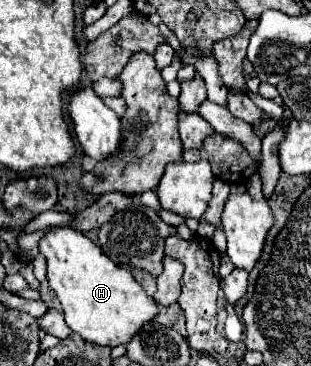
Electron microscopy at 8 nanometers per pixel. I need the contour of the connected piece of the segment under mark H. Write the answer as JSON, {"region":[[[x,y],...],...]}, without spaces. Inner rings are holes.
{"region":[[[55,227],[45,233],[45,237],[39,241],[39,253],[47,261],[47,281],[49,287],[55,291],[55,295],[61,301],[63,315],[71,331],[79,333],[85,341],[97,343],[97,345],[125,345],[143,323],[153,321],[159,313],[157,303],[147,297],[143,287],[133,279],[133,275],[125,269],[119,269],[101,249],[97,243],[93,243],[85,233],[75,233],[75,229],[69,227]]]}

